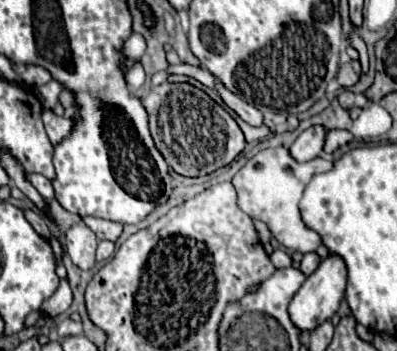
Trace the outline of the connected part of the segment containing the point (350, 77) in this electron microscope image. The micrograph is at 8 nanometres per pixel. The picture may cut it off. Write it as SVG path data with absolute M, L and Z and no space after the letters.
M349 61L345 65L341 65L339 73L337 73L337 83L341 87L351 87L359 81L359 75L361 75L361 65L359 61Z

